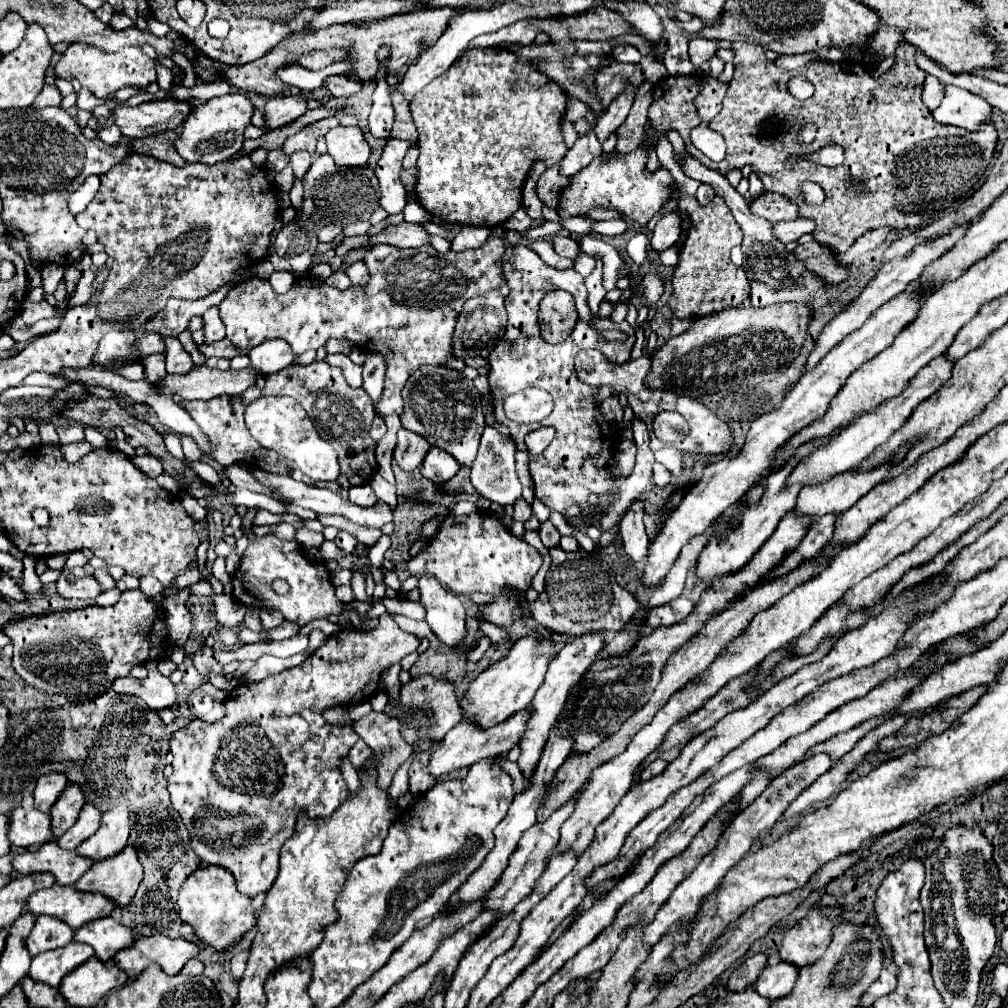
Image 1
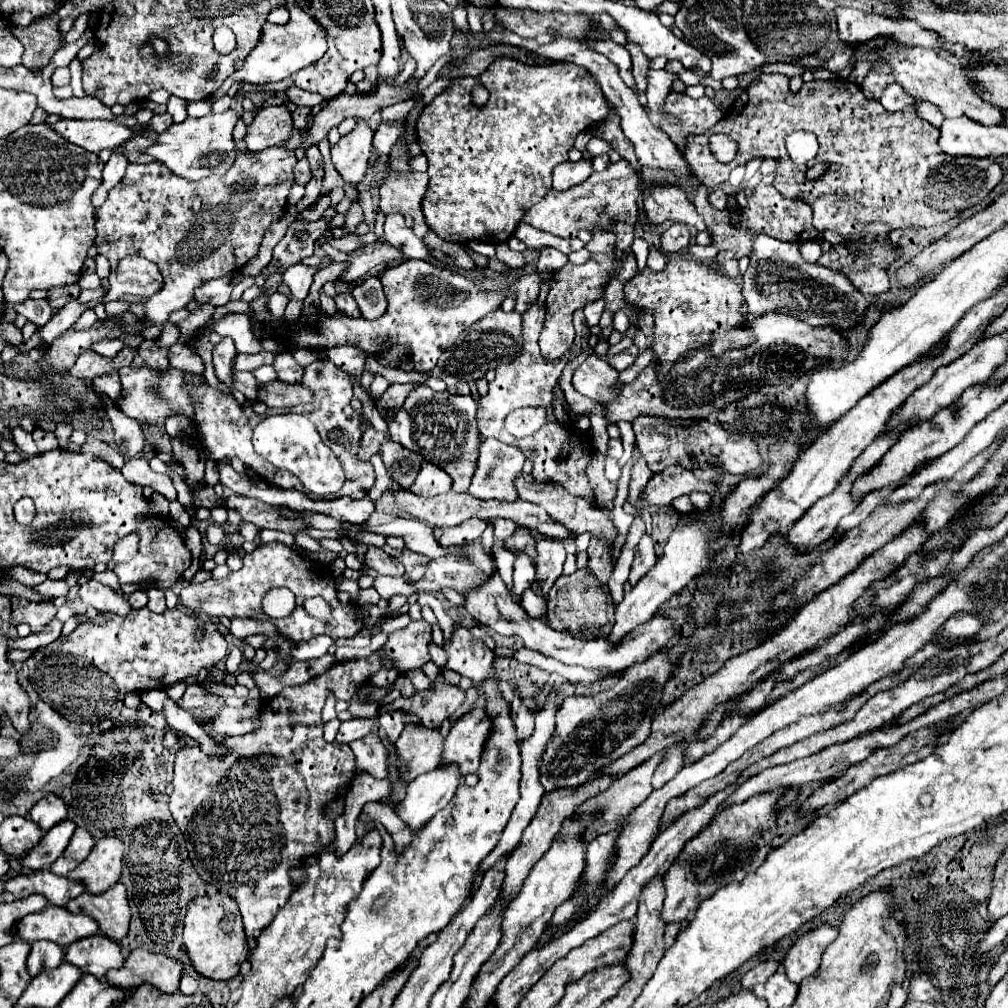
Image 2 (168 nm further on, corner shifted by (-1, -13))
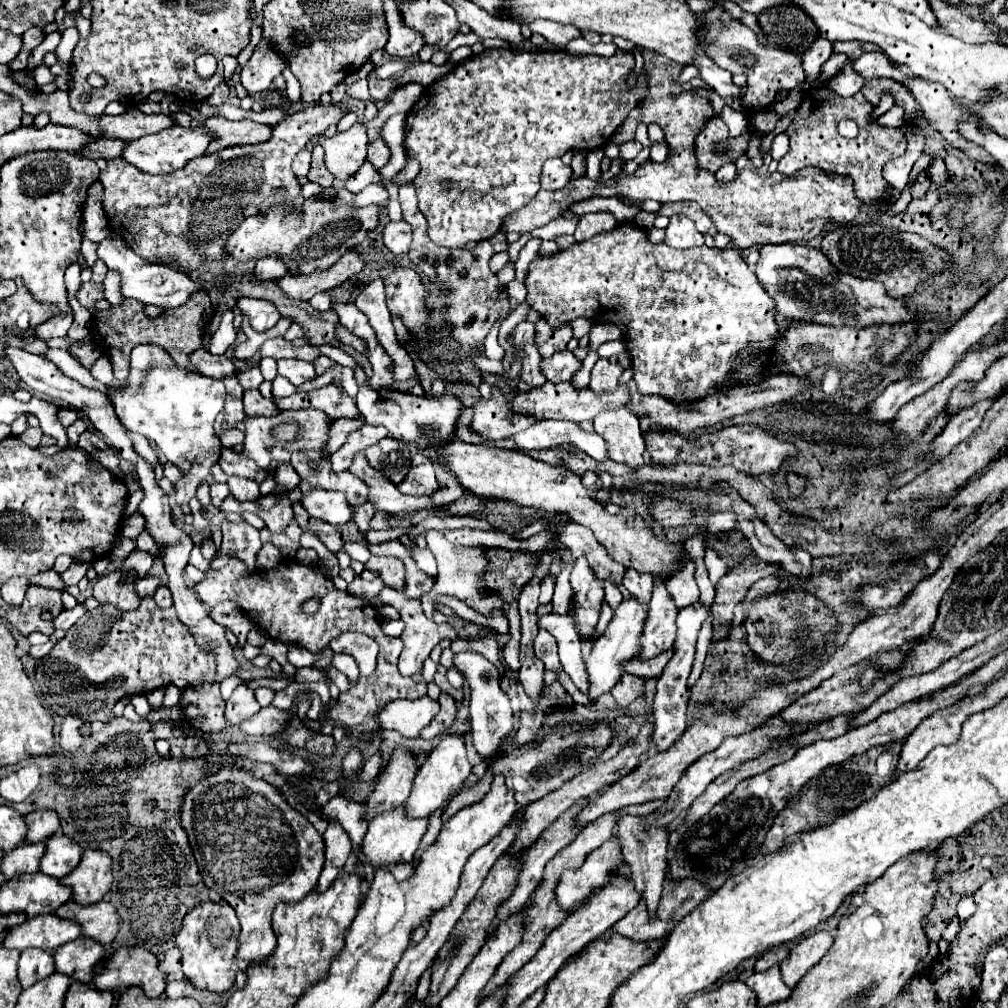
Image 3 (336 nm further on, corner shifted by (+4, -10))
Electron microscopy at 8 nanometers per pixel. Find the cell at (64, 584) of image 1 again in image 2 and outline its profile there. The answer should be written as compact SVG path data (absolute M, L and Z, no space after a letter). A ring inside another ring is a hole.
M87 581L79 589L79 599L87 605L93 605L99 613L117 613L117 615L127 615L131 611L129 601L115 593L111 587L97 583L97 581Z

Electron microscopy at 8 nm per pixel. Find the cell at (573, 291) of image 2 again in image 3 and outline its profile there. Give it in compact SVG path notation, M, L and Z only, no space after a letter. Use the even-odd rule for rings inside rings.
M620 224L616 230L608 232L608 234L596 234L596 238L592 238L592 242L580 242L574 244L570 250L564 252L556 252L552 256L538 256L532 260L528 276L524 280L528 296L526 302L530 304L530 308L534 308L548 324L562 326L572 322L578 316L586 316L590 320L602 320L606 316L606 322L616 324L622 330L622 338L626 340L626 348L632 354L632 370L634 370L634 384L638 388L640 394L656 394L662 396L666 400L672 402L692 402L698 398L704 398L706 394L710 394L712 386L722 386L726 382L726 376L732 374L736 378L742 380L750 380L754 376L758 376L762 372L762 368L766 366L766 354L772 348L772 338L778 332L778 324L774 320L774 302L772 298L764 292L762 284L758 282L758 278L754 276L754 272L746 266L746 262L742 260L740 252L736 248L708 248L708 246L700 246L700 248L688 248L688 250L674 250L670 246L662 244L650 244L646 232L642 232L640 228L636 228L634 224Z

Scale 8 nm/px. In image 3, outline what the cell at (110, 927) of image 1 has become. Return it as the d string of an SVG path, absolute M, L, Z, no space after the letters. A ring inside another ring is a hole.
M84 936L62 944L54 952L56 970L84 984L92 982L92 978L96 976L96 966L102 964L104 958L106 952L102 944L92 942L92 938L84 938Z

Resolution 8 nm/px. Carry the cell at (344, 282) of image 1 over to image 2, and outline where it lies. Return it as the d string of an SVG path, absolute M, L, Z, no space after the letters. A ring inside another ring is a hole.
M341 293L335 297L335 303L337 303L337 309L343 313L343 315L349 315L349 317L361 317L361 311L353 299L351 293Z

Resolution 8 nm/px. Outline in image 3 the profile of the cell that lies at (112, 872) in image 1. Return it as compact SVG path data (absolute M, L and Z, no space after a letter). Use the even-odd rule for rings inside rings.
M66 902L56 910L60 918L74 920L82 926L84 936L108 944L116 938L120 928L120 916L112 902L96 902L94 906L76 906L76 902Z

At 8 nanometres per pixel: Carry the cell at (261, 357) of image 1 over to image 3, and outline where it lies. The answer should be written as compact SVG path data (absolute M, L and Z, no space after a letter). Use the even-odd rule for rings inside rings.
M278 360L278 374L288 378L294 386L300 386L302 382L316 376L314 364L304 360Z

